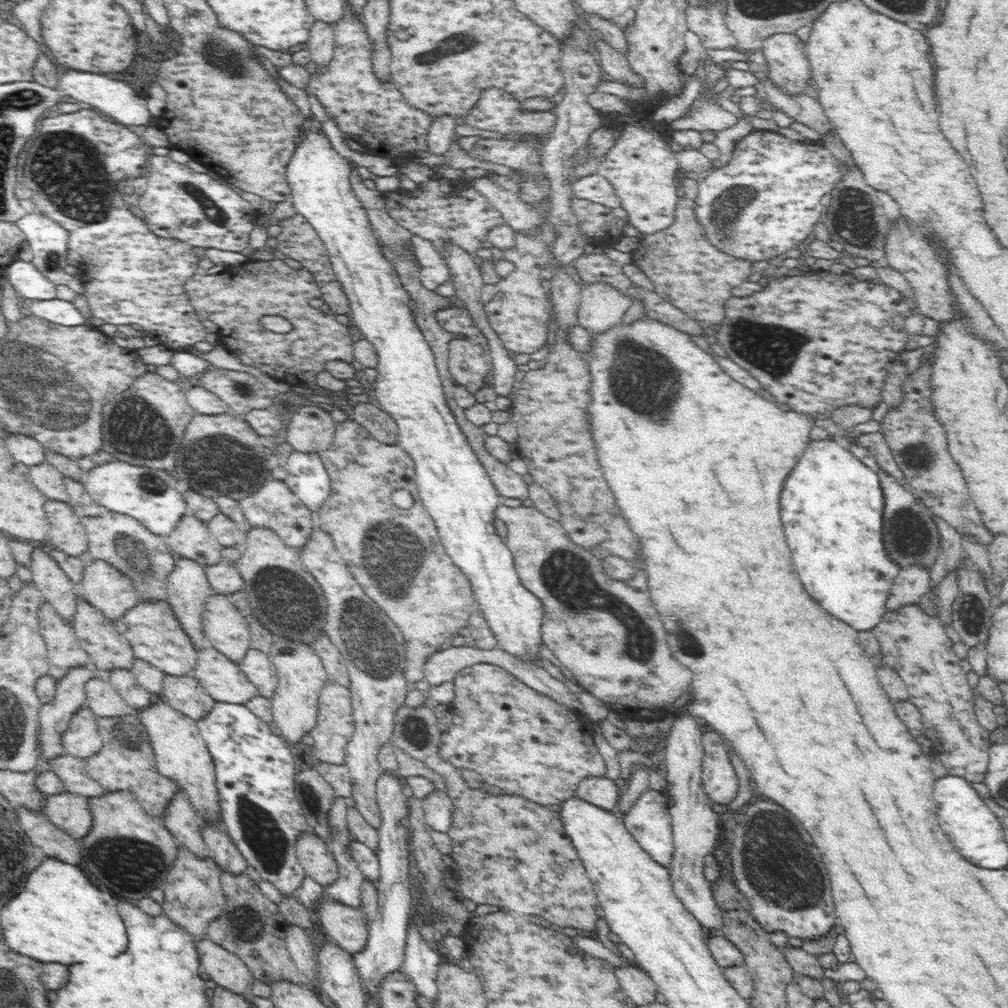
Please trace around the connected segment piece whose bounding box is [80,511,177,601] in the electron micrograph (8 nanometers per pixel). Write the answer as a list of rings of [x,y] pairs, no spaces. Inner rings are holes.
[[[104,511],[104,515],[80,517],[87,530],[88,551],[95,559],[104,560],[134,581],[139,600],[167,600],[168,575],[177,557],[164,537],[157,537],[140,521],[122,513]]]

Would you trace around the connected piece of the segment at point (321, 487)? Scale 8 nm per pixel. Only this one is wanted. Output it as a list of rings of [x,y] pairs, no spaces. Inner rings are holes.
[[[293,452],[286,464],[284,483],[312,510],[318,513],[330,494],[328,471],[318,453]]]

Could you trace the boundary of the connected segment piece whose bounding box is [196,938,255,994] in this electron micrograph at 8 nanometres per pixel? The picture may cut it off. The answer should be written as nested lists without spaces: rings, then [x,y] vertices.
[[[198,938],[196,941],[201,972],[206,972],[221,988],[234,993],[250,993],[254,975],[236,954],[211,942],[210,939]]]

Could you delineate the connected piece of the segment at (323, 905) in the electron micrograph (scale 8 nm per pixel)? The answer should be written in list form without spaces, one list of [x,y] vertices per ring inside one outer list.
[[[325,898],[318,904],[314,918],[322,923],[320,929],[326,930],[326,939],[348,952],[349,957],[362,952],[368,944],[368,921],[356,908]]]

